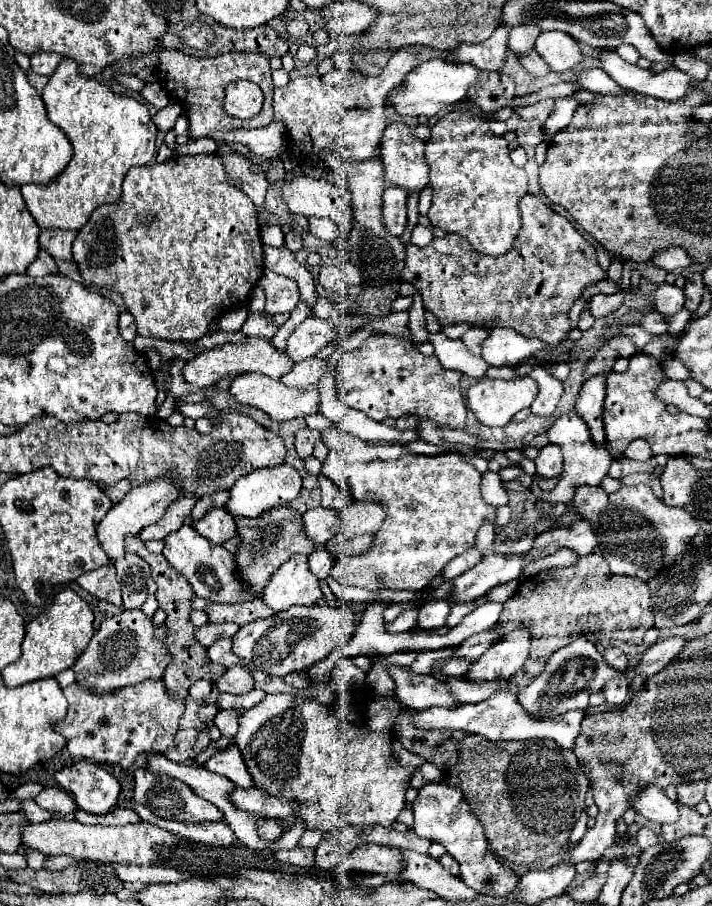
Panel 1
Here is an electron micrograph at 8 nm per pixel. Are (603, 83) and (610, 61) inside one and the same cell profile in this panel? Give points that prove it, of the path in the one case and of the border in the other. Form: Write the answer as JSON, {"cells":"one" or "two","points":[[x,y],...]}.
{"cells":"two","points":[[599,68],[602,68],[621,87],[628,89],[628,92]]}

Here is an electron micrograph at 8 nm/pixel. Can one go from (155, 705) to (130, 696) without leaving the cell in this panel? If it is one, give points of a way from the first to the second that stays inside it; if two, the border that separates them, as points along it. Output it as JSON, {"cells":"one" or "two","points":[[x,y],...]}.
{"cells":"one","points":[[143,701]]}

